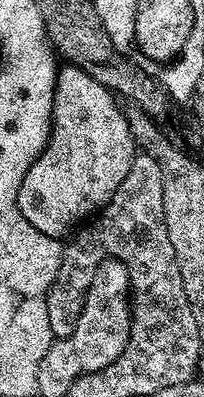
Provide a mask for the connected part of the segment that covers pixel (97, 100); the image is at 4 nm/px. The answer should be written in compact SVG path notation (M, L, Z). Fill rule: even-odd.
M64 64L57 69L52 131L38 160L22 176L16 197L22 216L42 236L63 239L64 234L71 235L85 219L103 208L118 192L118 184L126 180L138 147L128 127L128 115L120 111L119 105L117 95L82 68Z

